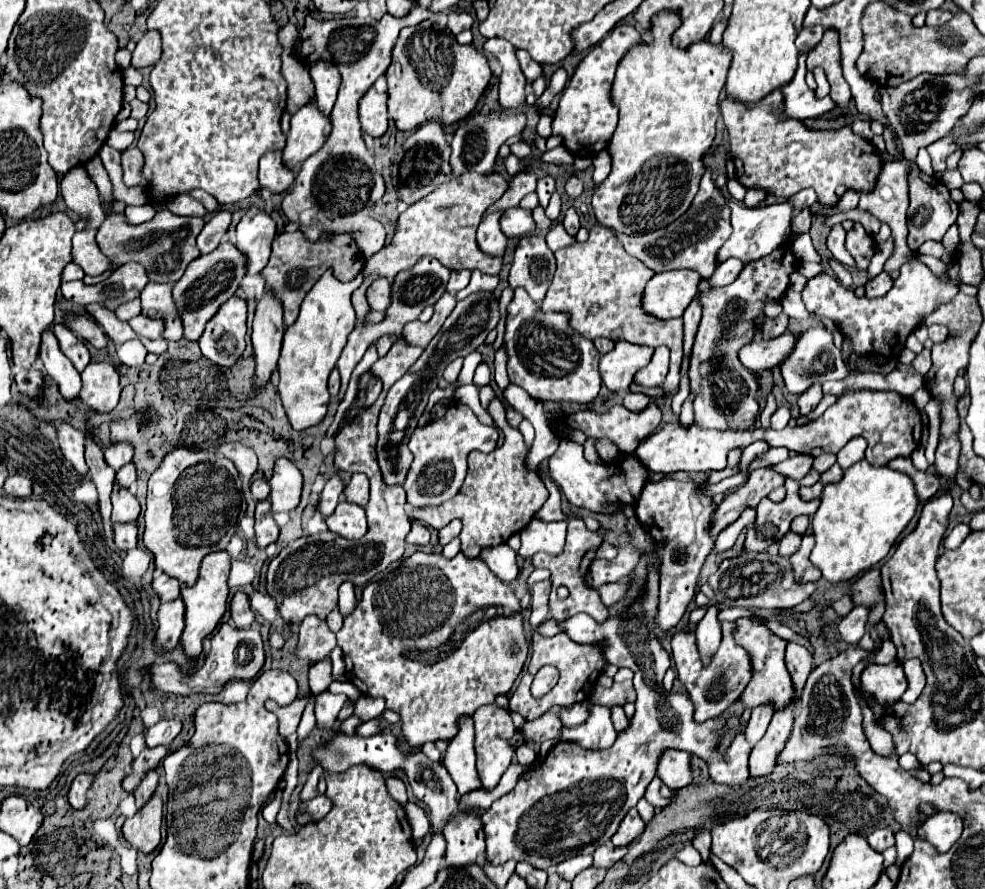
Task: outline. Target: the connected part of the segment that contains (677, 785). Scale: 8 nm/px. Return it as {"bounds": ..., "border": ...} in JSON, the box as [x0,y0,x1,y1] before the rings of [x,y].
{"bounds":[658,751,694,791],"border":[[[666,751],[658,763],[658,777],[674,791],[688,787],[694,779],[690,755],[684,751]]]}

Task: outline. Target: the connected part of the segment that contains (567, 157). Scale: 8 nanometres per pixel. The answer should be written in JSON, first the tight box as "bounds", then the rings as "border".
{"bounds":[540,145,574,165],"border":[[[561,145],[553,149],[553,154],[541,154],[540,161],[544,161],[544,163],[570,165],[574,162],[574,155],[566,147]]]}

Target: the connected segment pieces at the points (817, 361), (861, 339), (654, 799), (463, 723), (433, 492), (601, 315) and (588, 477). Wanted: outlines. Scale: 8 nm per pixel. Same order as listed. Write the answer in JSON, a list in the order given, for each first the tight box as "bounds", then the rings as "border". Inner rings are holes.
[{"bounds":[780,327,848,393],"border":[[[812,327],[796,339],[796,347],[788,353],[788,359],[780,363],[780,373],[784,377],[786,389],[790,393],[804,393],[814,383],[824,383],[830,379],[842,379],[848,375],[848,367],[840,357],[840,349],[834,345],[834,335],[828,327]]]},{"bounds":[802,261,958,359],"border":[[[912,261],[908,265],[904,263],[904,267],[900,267],[900,277],[894,281],[894,287],[880,299],[856,297],[854,291],[840,285],[838,279],[822,273],[808,281],[806,289],[802,291],[802,299],[808,311],[838,321],[844,333],[852,337],[852,347],[856,353],[882,355],[892,359],[904,349],[908,335],[916,331],[922,317],[932,313],[940,303],[948,303],[958,293],[958,269],[958,263],[950,263],[946,271],[948,279],[940,279],[920,261]]]},{"bounds":[646,777,672,809],"border":[[[654,777],[654,781],[648,785],[648,791],[646,791],[646,799],[648,799],[648,803],[650,805],[654,805],[656,809],[664,809],[666,807],[666,803],[672,803],[672,799],[666,799],[666,797],[662,797],[660,795],[660,779],[658,777]]]},{"bounds":[444,717,482,797],"border":[[[462,717],[458,721],[458,735],[450,739],[448,751],[444,755],[444,765],[448,767],[448,773],[452,775],[458,797],[466,795],[468,791],[482,789],[482,783],[476,773],[476,757],[474,757],[474,725],[470,717]]]},{"bounds":[404,401,498,507],"border":[[[452,401],[446,409],[446,415],[426,423],[424,427],[416,427],[410,437],[410,451],[414,453],[412,467],[408,471],[404,491],[408,495],[408,503],[412,507],[426,507],[426,505],[440,505],[452,499],[466,477],[466,457],[472,451],[490,453],[496,449],[498,443],[498,429],[486,427],[478,421],[474,411],[458,401]]]},{"bounds":[540,225,684,401],"border":[[[594,225],[586,243],[572,243],[556,251],[558,269],[548,287],[544,301],[540,303],[542,311],[568,311],[572,313],[570,325],[584,335],[586,339],[608,337],[612,341],[628,341],[636,345],[658,347],[666,345],[670,349],[669,371],[662,387],[666,393],[662,399],[670,401],[676,395],[680,382],[680,365],[682,365],[682,345],[684,331],[682,319],[654,319],[646,315],[640,305],[640,293],[646,283],[654,277],[654,271],[648,269],[642,261],[628,255],[622,243],[616,239],[612,229]],[[590,305],[598,305],[598,313],[590,313]]]},{"bounds":[548,441,648,515],"border":[[[560,441],[558,451],[548,460],[549,476],[566,495],[566,499],[592,513],[616,515],[624,507],[634,507],[640,499],[640,491],[648,483],[648,469],[634,455],[618,455],[610,463],[590,463],[582,455],[582,445],[574,441]]]}]

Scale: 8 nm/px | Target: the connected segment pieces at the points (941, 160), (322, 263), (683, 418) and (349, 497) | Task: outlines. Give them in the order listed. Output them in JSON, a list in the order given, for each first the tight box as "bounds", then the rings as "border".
[{"bounds":[928,137,956,173],"border":[[[942,137],[942,139],[928,146],[928,153],[932,157],[932,169],[934,169],[934,173],[942,173],[946,169],[948,155],[954,149],[956,149],[956,145],[954,145],[954,141],[950,137]]]},{"bounds":[262,231,364,325],"border":[[[294,231],[294,233],[280,233],[274,239],[272,255],[262,275],[266,279],[266,285],[274,289],[276,297],[284,305],[284,323],[292,325],[298,317],[306,293],[326,269],[331,267],[334,276],[340,281],[352,281],[364,269],[364,265],[356,263],[364,263],[364,255],[358,249],[352,233],[324,233],[318,241],[308,241],[300,231]]]},{"bounds":[680,393,694,425],"border":[[[690,393],[690,395],[686,397],[686,401],[682,403],[682,413],[680,413],[680,423],[682,423],[682,425],[690,425],[690,423],[694,421],[694,413],[692,413],[692,399],[694,399],[694,395]]]},{"bounds":[344,473,370,507],"border":[[[354,473],[352,479],[350,479],[350,483],[348,483],[346,489],[344,489],[346,501],[364,507],[364,505],[368,503],[368,489],[370,489],[368,477],[364,477],[364,475],[360,475],[360,473]]]}]

